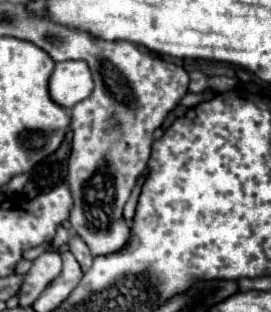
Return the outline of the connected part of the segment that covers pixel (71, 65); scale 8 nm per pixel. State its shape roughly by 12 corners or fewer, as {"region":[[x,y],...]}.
{"region":[[85,61],[55,65],[49,93],[71,109],[93,91]]}

